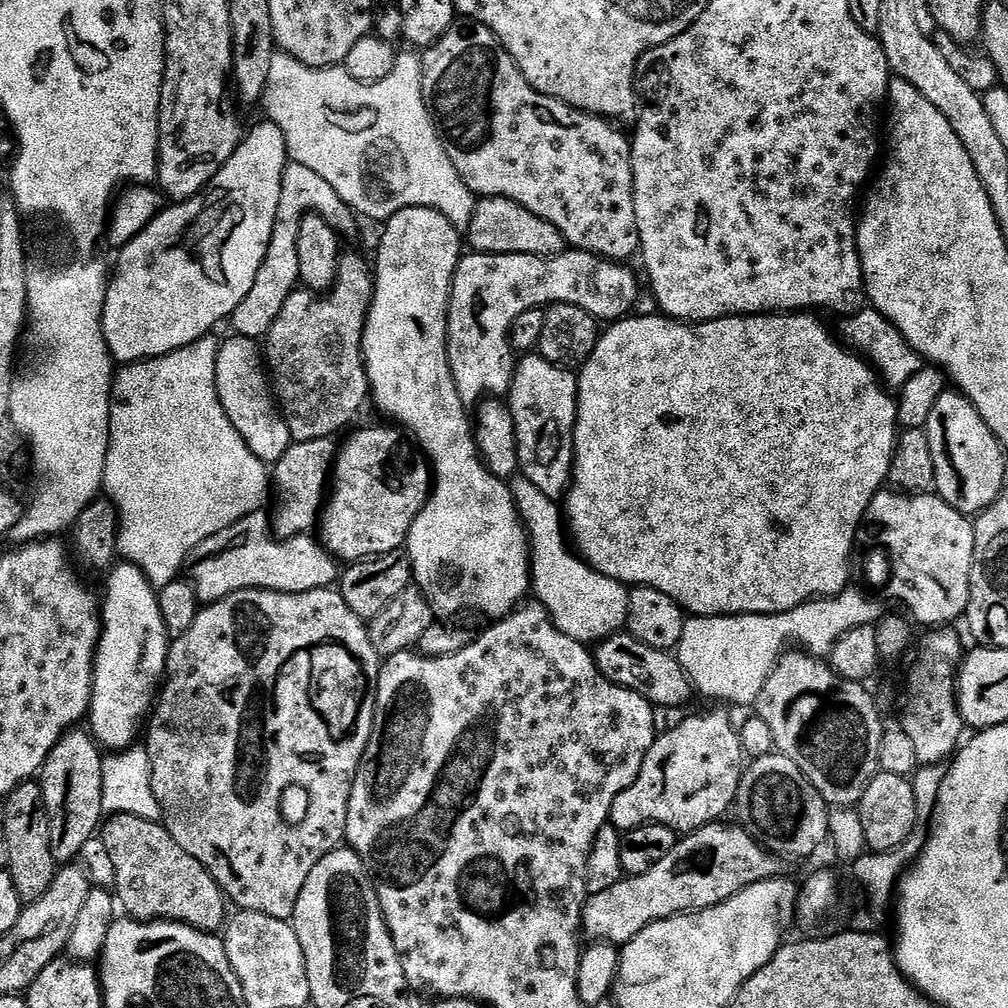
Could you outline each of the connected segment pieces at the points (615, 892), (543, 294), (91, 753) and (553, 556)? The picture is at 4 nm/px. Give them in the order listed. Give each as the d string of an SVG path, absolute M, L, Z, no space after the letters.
M724 823L708 824L677 839L674 850L646 874L625 875L610 890L591 893L580 916L583 935L592 942L623 946L654 922L718 906L746 886L785 875L781 857L760 845L751 832Z
M566 250L561 256L494 256L490 252L461 255L448 299L448 365L461 402L465 406L475 406L481 400L507 397L514 371L514 353L508 341L508 331L522 310L570 303L588 311L597 321L615 322L635 309L632 307L639 296L640 284L628 266L614 260L603 260L589 252Z
M80 731L67 732L58 746L54 746L42 769L42 787L52 831L50 842L57 862L75 861L86 842L100 832L106 816L102 806L102 749L87 731Z
M519 474L511 477L510 487L520 523L528 533L528 554L532 561L531 591L550 614L554 627L580 644L589 646L617 635L628 622L629 589L620 581L594 570L574 554L566 539L562 508L557 501L542 494L530 478Z

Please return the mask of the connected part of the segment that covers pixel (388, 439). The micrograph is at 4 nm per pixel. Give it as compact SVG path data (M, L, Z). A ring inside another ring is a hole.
M395 427L392 428L360 428L345 444L339 445L336 463L330 473L330 495L322 509L322 519L318 524L320 543L337 561L359 562L403 549L414 518L428 501L429 461L423 455L404 448L403 442L400 441L401 433Z

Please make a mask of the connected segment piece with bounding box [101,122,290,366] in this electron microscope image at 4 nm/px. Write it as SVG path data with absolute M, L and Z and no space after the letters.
M271 122L256 124L243 133L240 145L214 174L214 178L190 200L165 207L142 231L119 249L120 261L111 273L104 299L101 326L108 353L117 365L152 360L182 350L213 331L215 324L229 319L238 302L250 294L254 278L263 266L269 242L276 230L276 214L283 172L288 164L286 138Z

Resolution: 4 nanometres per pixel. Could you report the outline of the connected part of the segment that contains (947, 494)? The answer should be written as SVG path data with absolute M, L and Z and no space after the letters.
M946 390L934 402L926 425L930 438L930 454L934 454L935 491L954 510L965 514L979 514L988 509L1005 487L1004 456L996 435L986 426L982 414L956 390Z

